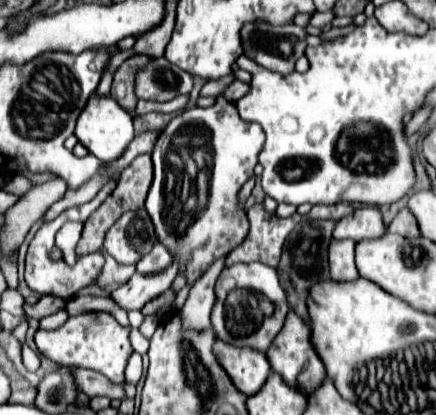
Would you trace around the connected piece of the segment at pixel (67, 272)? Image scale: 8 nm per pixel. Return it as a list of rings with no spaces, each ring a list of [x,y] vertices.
[[[111,183],[111,185],[105,185],[93,201],[89,203],[83,203],[83,205],[77,205],[77,207],[71,207],[67,211],[63,211],[59,217],[55,217],[53,221],[49,223],[43,223],[41,229],[35,233],[33,241],[29,243],[29,251],[27,251],[27,259],[25,259],[25,281],[29,285],[31,291],[39,293],[39,295],[57,295],[57,297],[63,297],[63,299],[71,299],[79,289],[87,287],[87,285],[93,285],[93,281],[97,279],[101,267],[103,267],[103,253],[91,253],[91,255],[83,255],[79,257],[79,261],[75,263],[75,267],[69,267],[65,261],[57,261],[53,263],[49,259],[49,251],[53,249],[55,245],[55,233],[61,229],[63,223],[67,221],[85,221],[104,201],[105,197],[108,197],[113,193],[117,183]]]

